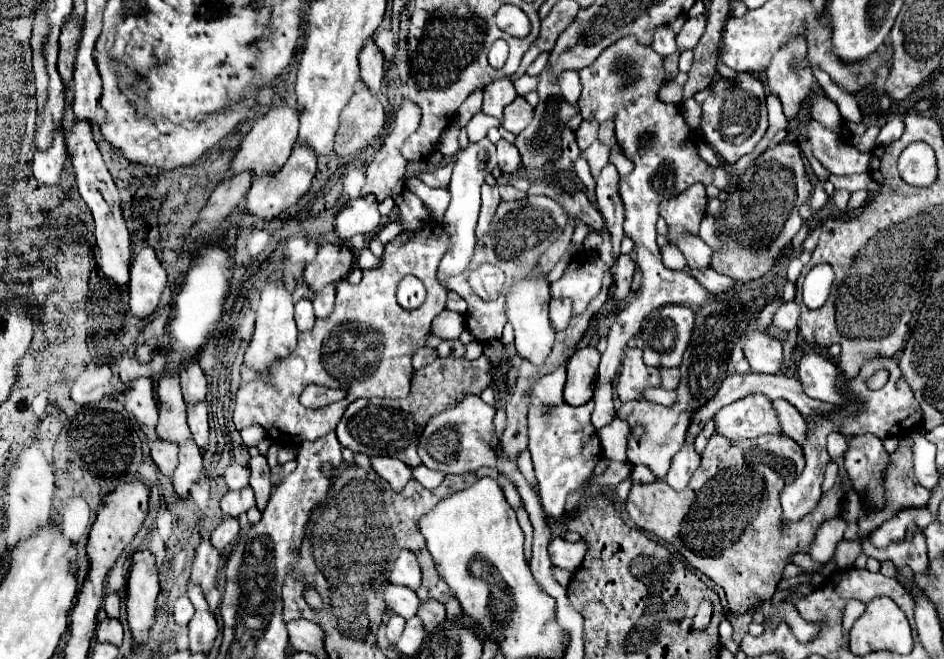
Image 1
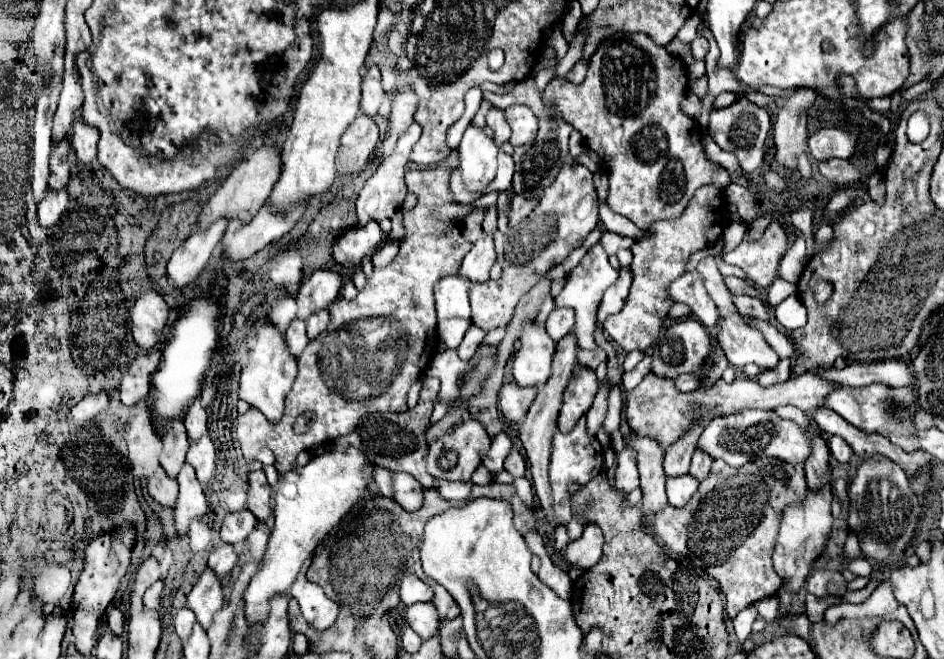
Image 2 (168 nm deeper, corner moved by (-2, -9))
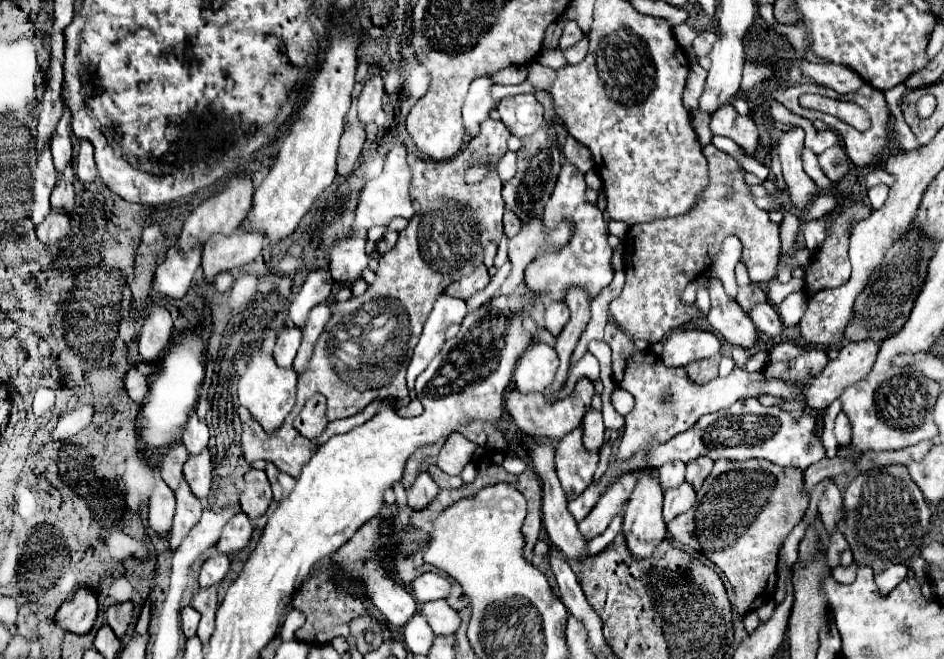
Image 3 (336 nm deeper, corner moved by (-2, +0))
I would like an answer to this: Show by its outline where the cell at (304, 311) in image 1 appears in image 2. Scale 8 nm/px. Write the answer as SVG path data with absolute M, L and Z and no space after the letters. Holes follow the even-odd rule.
M296 318L296 320L288 326L284 338L286 338L286 346L288 346L290 354L292 354L294 358L298 358L298 356L302 354L302 350L306 348L306 344L308 344L304 320L298 320L298 318Z

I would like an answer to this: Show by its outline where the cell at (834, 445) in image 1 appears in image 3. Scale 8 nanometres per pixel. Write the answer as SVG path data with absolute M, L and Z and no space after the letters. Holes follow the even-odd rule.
M840 413L836 417L836 425L834 425L834 435L836 435L836 441L840 447L848 447L850 441L852 441L852 427L850 427L850 421L844 413Z

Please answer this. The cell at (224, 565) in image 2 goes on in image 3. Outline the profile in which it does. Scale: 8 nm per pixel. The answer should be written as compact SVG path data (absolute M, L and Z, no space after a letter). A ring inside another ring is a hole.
M218 553L218 555L208 557L202 565L202 571L200 571L200 587L218 585L224 579L224 575L228 573L228 569L230 569L228 555Z

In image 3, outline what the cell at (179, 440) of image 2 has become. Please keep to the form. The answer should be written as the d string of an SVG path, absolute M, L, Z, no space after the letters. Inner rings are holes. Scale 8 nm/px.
M180 441L174 443L174 445L170 445L170 447L166 449L166 453L164 453L160 471L162 471L162 479L164 479L172 489L176 489L178 483L180 483L182 465L184 465L186 459L188 459L186 447L184 447Z

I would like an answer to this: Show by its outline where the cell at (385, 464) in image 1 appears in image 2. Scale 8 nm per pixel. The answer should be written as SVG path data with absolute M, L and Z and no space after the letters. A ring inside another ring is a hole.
M404 472L394 474L394 500L406 512L414 512L418 510L418 506L422 506L422 492L424 488L410 474Z

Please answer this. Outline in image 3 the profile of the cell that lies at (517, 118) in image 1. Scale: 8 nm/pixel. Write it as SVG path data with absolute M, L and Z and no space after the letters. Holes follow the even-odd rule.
M532 93L502 99L498 113L508 125L508 131L516 137L532 135L544 123L544 109Z

